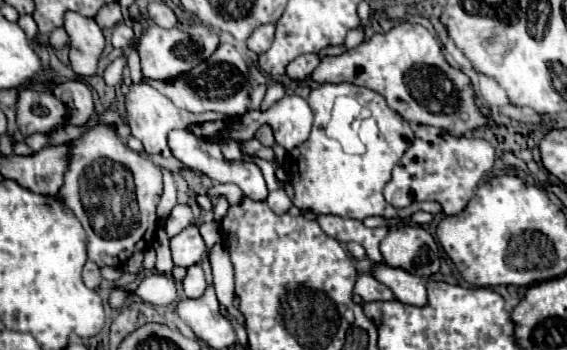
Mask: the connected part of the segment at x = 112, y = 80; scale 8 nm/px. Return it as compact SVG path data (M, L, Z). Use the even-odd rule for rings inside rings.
M119 58L115 62L111 62L103 74L103 80L107 86L119 86L123 80L123 70L125 70L125 60Z

